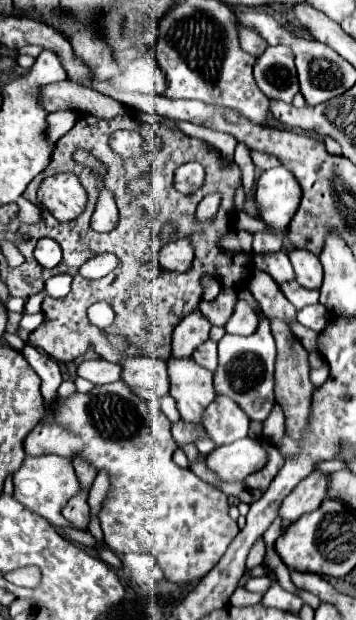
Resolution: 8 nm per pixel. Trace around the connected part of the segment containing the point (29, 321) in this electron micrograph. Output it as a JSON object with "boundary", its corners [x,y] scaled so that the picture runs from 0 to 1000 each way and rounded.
{"boundary":[[[101,503],[101,506],[67,506],[56,526],[90,535],[90,532],[101,532],[118,519],[124,519],[124,506],[118,506],[118,503]]]}

